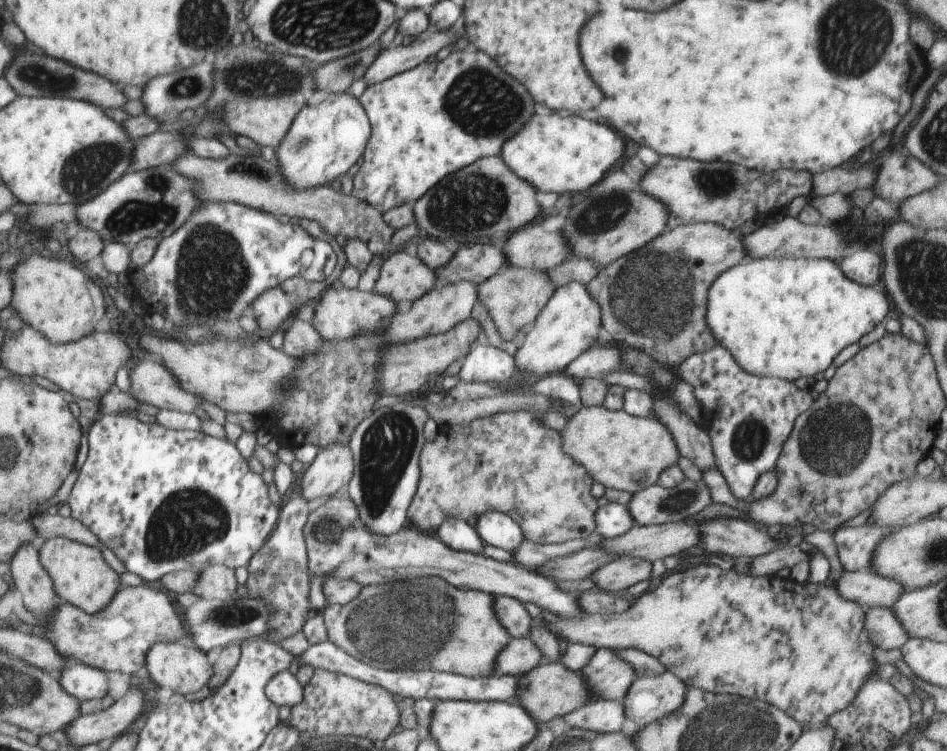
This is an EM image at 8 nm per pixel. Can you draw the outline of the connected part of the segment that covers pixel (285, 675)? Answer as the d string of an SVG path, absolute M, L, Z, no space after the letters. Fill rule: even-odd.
M288 670L272 676L268 684L266 698L276 706L296 706L304 696L303 686L296 675Z

